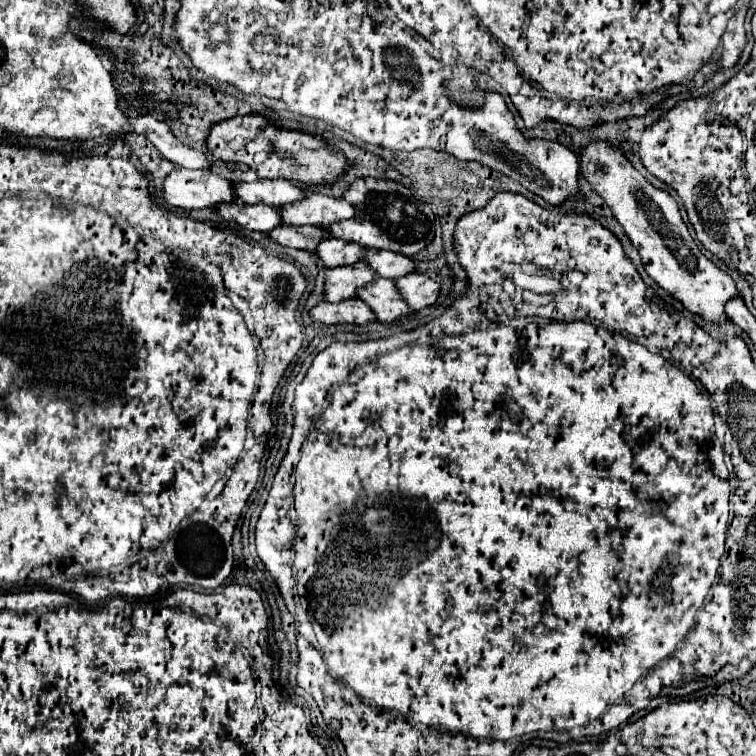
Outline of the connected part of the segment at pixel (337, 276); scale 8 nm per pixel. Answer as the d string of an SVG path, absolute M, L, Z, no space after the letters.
M365 262L341 268L327 268L325 300L341 302L357 298L359 288L365 288L365 284L371 284L375 278L377 272L373 272L373 268L369 268L369 264Z

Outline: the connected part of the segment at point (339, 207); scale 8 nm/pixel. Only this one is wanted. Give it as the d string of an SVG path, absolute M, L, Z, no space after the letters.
M311 192L307 198L283 206L281 214L283 222L291 226L329 226L341 220L351 220L351 216L355 216L355 208L343 198L331 198L319 192Z

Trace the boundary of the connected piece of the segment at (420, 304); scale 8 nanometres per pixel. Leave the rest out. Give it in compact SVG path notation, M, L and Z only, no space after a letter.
M411 274L411 276L403 276L397 282L397 288L401 292L401 296L405 298L405 302L415 308L415 310L421 310L425 306L433 306L441 288L435 280L431 280L429 276L425 274Z

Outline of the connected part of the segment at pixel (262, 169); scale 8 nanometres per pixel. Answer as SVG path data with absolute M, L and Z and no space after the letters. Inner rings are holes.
M263 114L235 116L215 124L207 138L207 150L213 154L215 160L223 160L231 164L237 164L237 162L247 164L257 172L257 178L267 178L267 180L283 178L283 180L309 184L309 186L333 184L343 176L343 172L353 168L353 162L347 160L339 148L327 146L327 142L321 136L279 128ZM329 168L331 172L335 170L335 176L337 176L335 180L329 178Z

